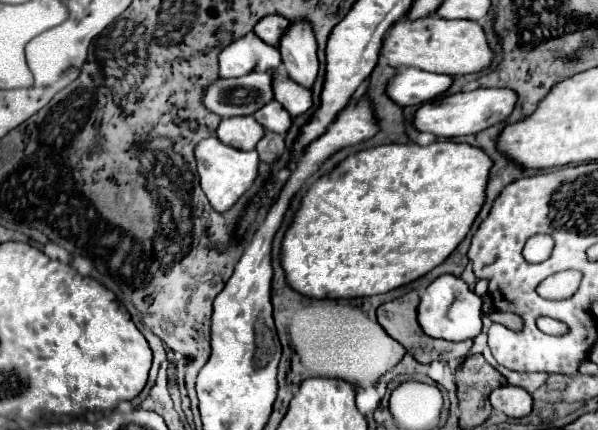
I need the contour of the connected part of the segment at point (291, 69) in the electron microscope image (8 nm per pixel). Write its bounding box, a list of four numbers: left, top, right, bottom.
[280,18,318,88]

